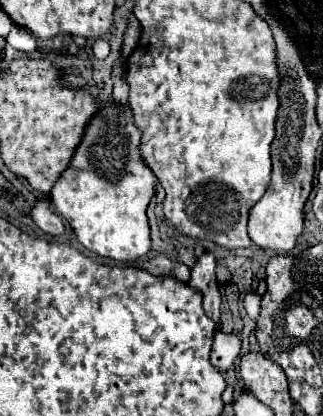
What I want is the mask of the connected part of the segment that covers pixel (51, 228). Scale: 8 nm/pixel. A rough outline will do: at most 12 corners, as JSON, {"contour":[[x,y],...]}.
{"contour":[[40,202],[34,222],[50,236],[64,234],[62,218]]}

